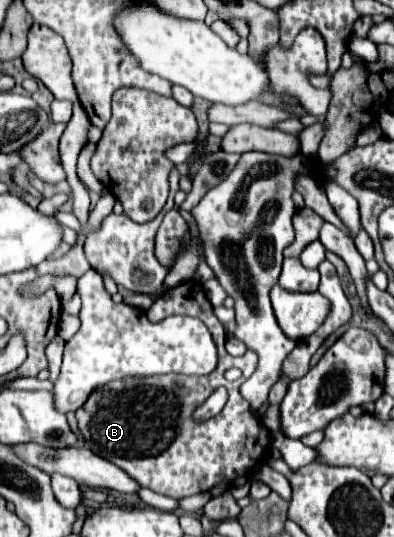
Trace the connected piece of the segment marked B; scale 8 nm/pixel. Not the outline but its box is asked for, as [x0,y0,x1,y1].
[75,279,269,499]

